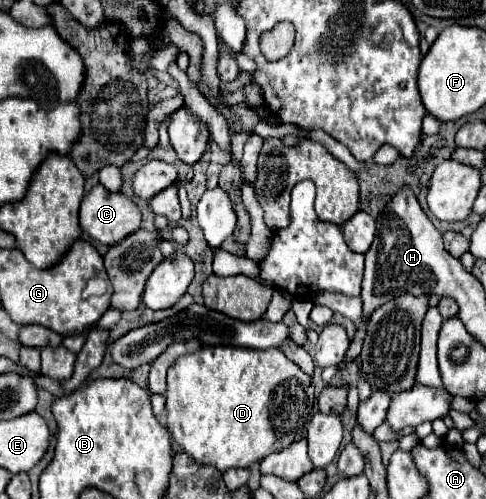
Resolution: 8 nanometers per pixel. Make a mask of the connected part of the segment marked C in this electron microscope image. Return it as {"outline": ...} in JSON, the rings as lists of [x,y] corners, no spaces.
{"outline":[[[97,185],[93,187],[83,203],[81,203],[81,213],[79,213],[79,223],[81,223],[81,229],[87,231],[93,239],[97,239],[99,243],[111,247],[115,243],[119,243],[121,239],[129,237],[133,231],[139,229],[141,225],[141,211],[139,207],[129,199],[125,197],[123,193],[109,193],[103,185]]]}

